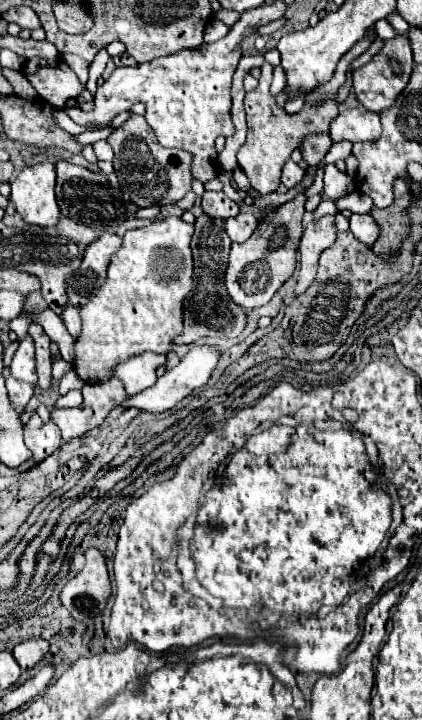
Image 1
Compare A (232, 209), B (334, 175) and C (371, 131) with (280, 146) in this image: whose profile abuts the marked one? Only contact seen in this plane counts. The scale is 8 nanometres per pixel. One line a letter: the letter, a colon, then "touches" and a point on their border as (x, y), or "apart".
A: apart
B: apart
C: touches (333, 122)

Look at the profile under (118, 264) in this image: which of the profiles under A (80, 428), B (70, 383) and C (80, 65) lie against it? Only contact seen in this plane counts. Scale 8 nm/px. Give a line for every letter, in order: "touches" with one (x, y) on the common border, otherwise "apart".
A: touches (98, 382)
B: touches (78, 375)
C: apart

